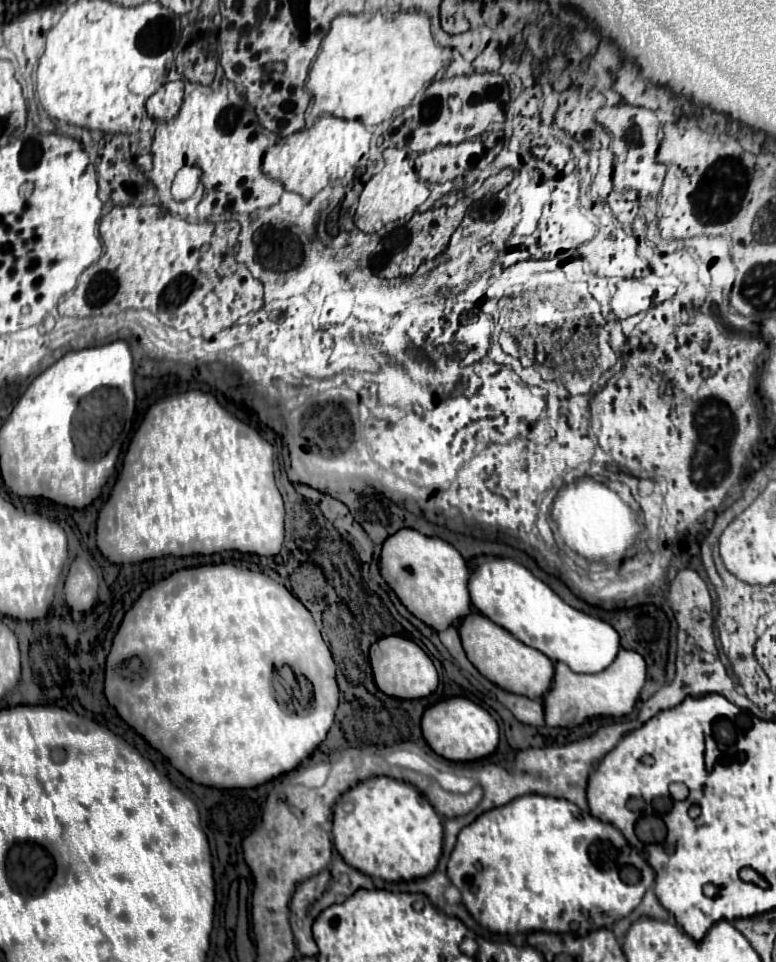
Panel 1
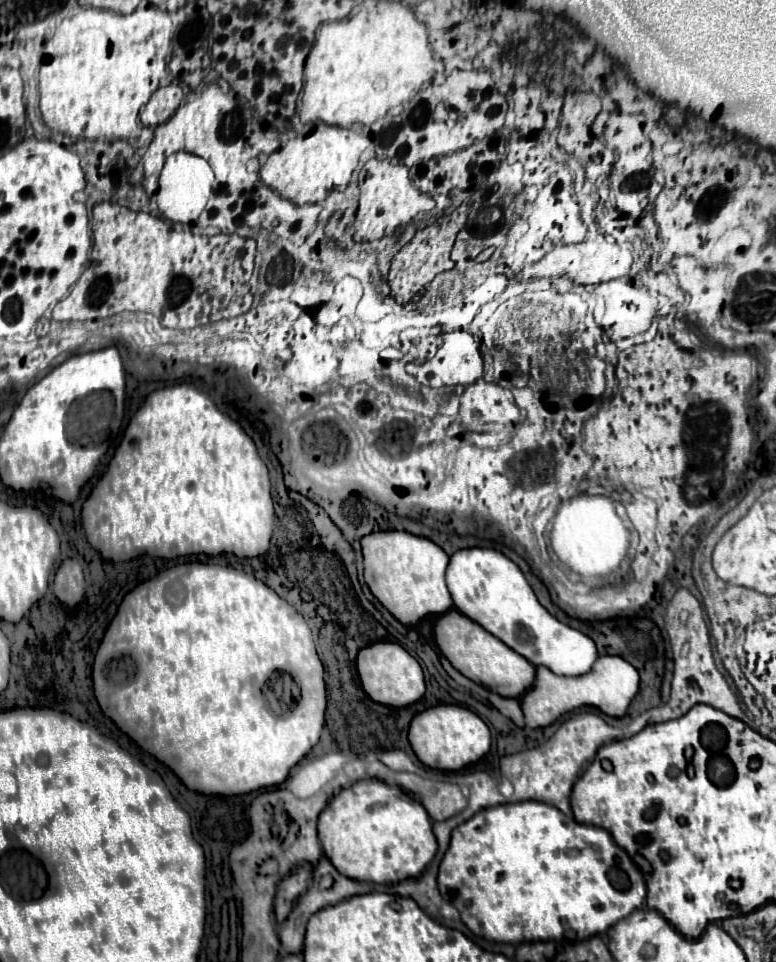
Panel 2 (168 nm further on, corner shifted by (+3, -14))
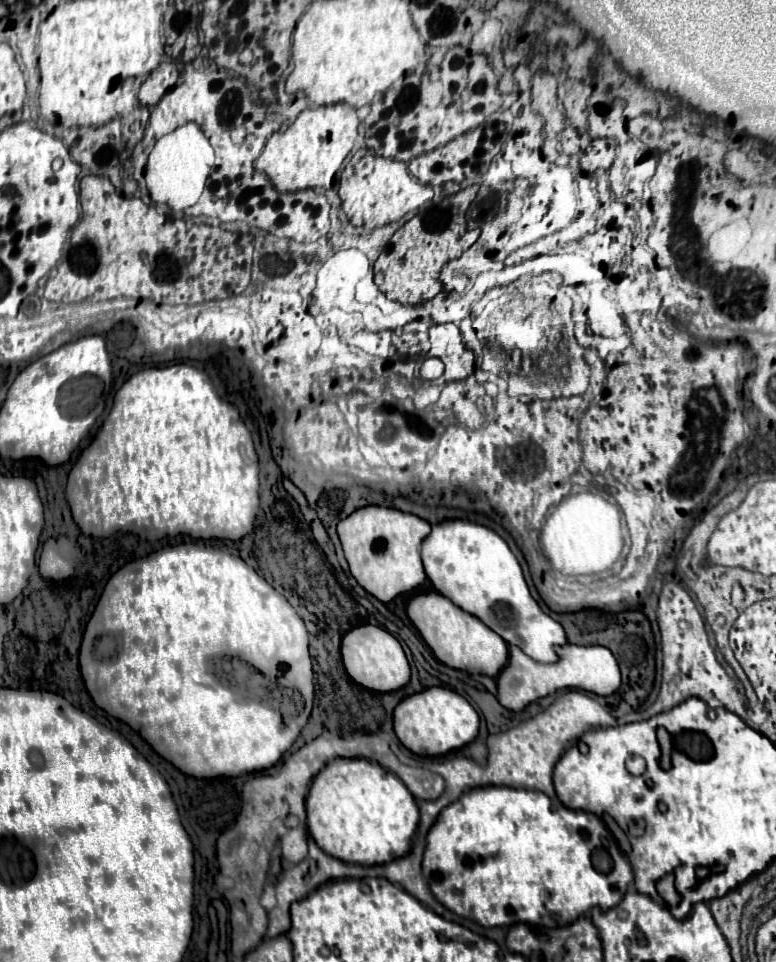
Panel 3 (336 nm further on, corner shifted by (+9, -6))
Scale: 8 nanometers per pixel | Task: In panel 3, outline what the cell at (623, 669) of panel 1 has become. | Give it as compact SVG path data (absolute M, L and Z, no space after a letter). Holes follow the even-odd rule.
M509 644L509 662L497 676L497 698L509 710L523 710L527 704L561 688L579 688L599 696L613 694L621 684L621 674L615 656L605 646L575 646L561 648L561 660L553 664L541 664L525 656L521 648Z

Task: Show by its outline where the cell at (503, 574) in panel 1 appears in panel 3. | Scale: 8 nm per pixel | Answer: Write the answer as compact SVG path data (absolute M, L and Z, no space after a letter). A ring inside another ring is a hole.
M469 520L433 524L421 542L421 560L433 588L465 612L477 616L507 644L519 646L537 662L555 662L557 646L565 646L561 624L549 618L529 594L521 566L507 542L491 528Z

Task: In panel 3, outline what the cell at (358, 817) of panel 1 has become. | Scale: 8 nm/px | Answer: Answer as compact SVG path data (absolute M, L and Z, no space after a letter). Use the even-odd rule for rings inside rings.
M333 758L311 782L305 798L307 830L331 856L373 866L401 858L417 830L419 808L413 794L393 772L365 758Z

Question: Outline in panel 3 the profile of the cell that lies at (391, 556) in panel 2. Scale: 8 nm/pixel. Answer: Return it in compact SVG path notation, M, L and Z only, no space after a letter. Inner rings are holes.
M387 506L357 508L353 514L337 524L337 534L351 576L357 580L359 586L363 586L381 602L389 602L397 594L409 592L425 582L419 548L429 530L429 522L421 520L419 516Z

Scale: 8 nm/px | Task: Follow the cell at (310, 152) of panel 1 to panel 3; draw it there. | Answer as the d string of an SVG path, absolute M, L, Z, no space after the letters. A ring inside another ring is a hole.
M331 104L321 108L303 110L285 132L275 132L263 146L261 156L255 160L255 168L265 172L269 182L279 192L297 192L305 188L323 186L329 188L335 172L341 168L345 156L357 138L359 118L349 104Z

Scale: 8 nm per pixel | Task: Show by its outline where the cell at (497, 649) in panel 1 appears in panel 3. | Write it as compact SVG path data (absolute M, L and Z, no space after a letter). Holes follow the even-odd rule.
M419 592L413 598L409 598L407 616L417 626L433 654L451 668L495 678L497 672L507 664L509 650L505 640L501 640L501 636L497 636L481 620L457 608L449 598L441 596L439 592Z

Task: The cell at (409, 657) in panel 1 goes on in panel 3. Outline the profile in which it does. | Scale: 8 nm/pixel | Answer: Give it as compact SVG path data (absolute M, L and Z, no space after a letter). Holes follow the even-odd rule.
M365 624L351 628L341 640L341 658L347 674L361 686L375 692L393 692L409 682L411 668L401 644L385 630Z

